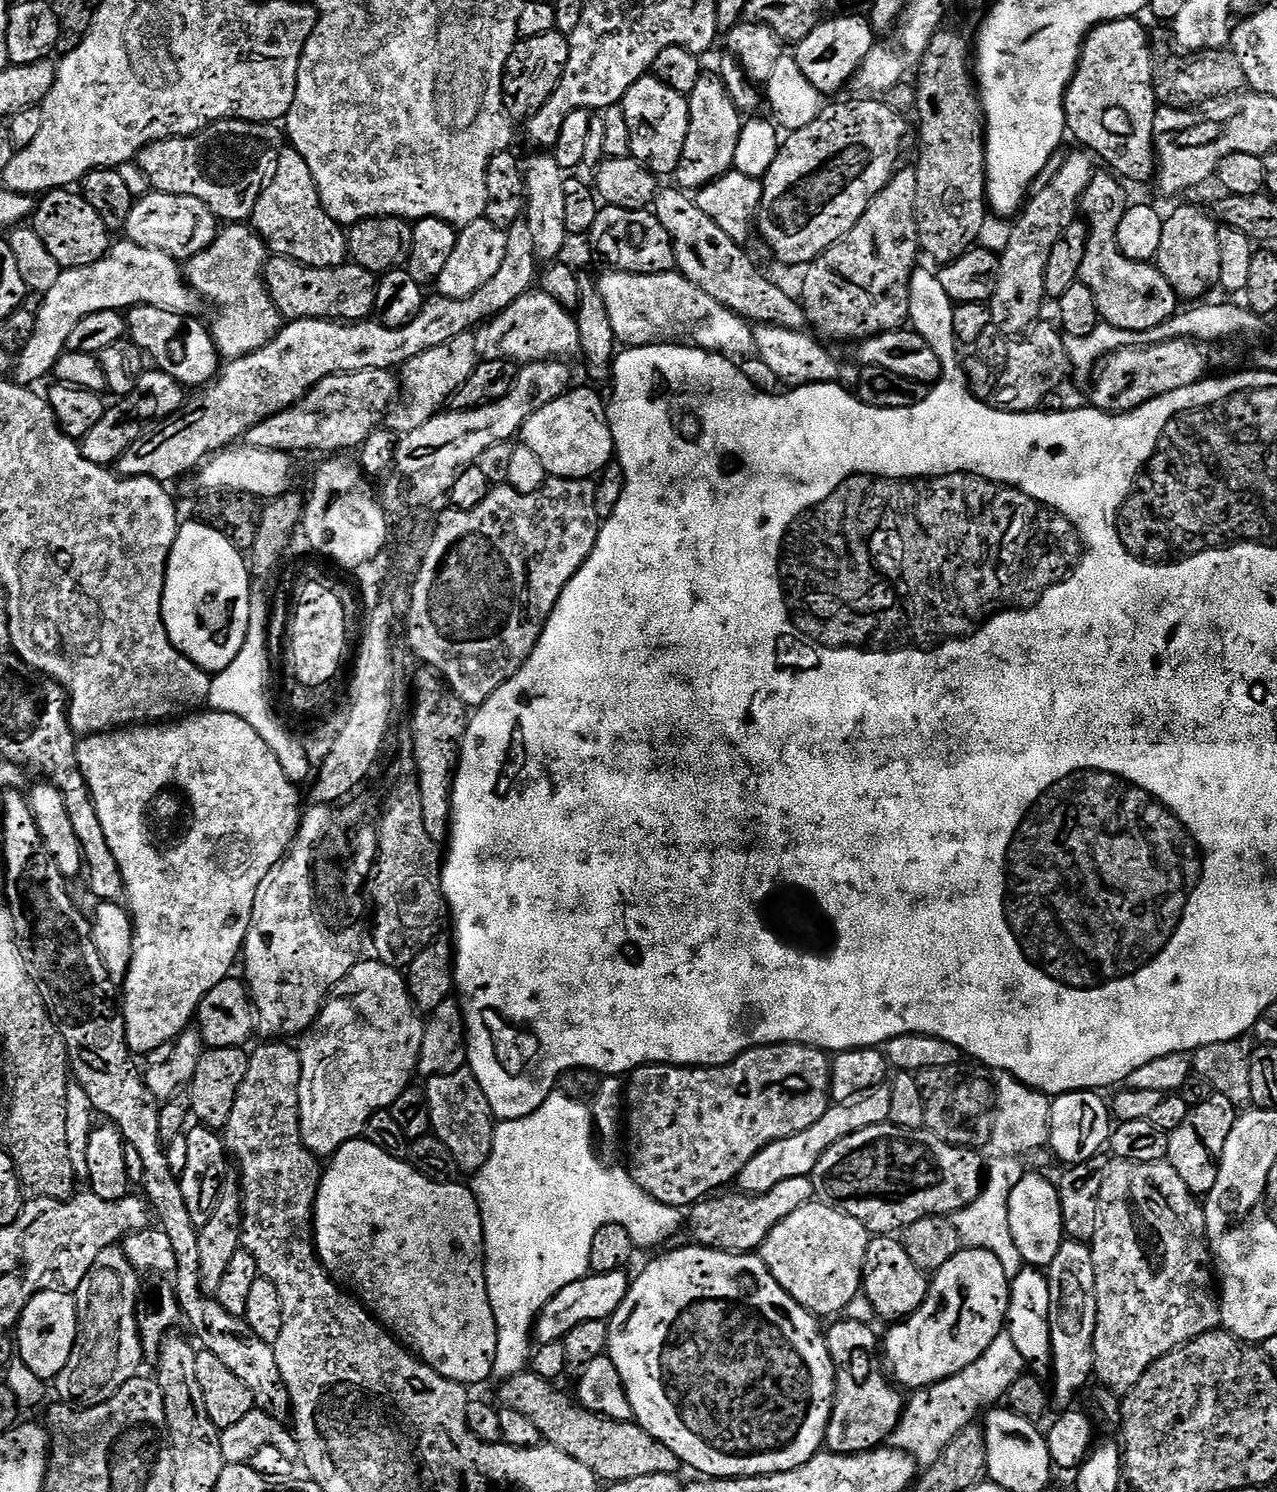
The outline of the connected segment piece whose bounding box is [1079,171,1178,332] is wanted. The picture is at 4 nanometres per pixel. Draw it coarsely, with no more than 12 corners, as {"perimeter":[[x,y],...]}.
{"perimeter":[[1097,171],[1080,198],[1088,226],[1079,283],[1103,323],[1149,332],[1178,297],[1118,246],[1127,190]]}

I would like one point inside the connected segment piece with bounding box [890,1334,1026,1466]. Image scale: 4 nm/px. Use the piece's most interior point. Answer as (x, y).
(933, 1417)

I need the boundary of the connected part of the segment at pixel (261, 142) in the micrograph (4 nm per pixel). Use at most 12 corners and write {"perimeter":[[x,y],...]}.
{"perimeter":[[219,120],[136,155],[149,189],[251,221],[275,123]]}

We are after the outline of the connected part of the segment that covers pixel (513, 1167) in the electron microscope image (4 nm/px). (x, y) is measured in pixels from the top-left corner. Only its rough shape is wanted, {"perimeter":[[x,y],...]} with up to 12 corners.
{"perimeter":[[557,1090],[497,1123],[471,1177],[498,1334],[529,1367],[536,1317],[589,1275],[590,1242],[637,1249],[685,1223],[596,1153]]}

